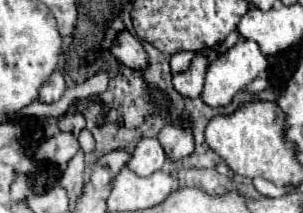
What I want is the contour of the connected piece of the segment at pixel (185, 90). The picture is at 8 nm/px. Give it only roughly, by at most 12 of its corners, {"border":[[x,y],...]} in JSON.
{"border":[[195,54],[189,70],[173,76],[175,90],[191,98],[203,90],[209,58]]}

